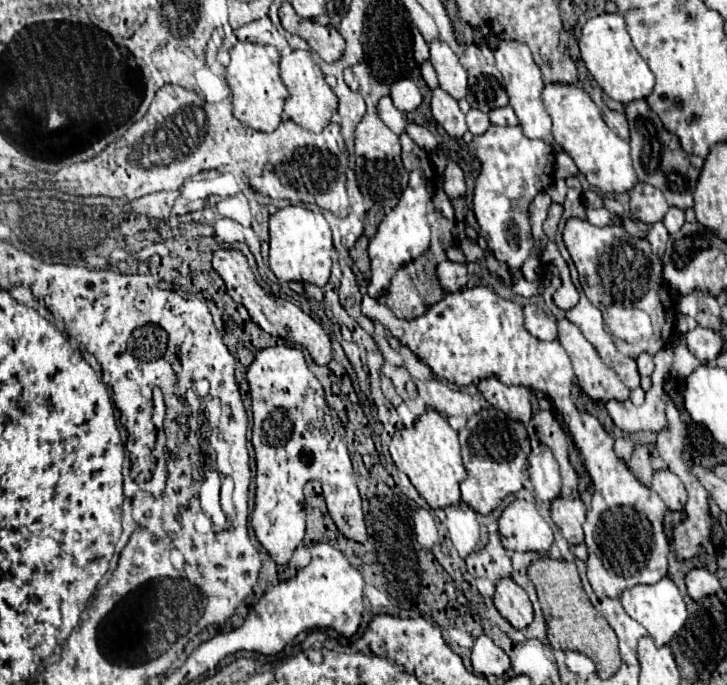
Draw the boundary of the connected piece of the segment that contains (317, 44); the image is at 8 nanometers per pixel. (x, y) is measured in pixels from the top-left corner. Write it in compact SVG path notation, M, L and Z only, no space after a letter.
M284 3L280 7L280 21L288 33L294 33L294 35L302 37L304 41L308 41L308 45L326 63L336 63L342 57L346 43L336 27L322 27L310 19L298 17L290 3Z

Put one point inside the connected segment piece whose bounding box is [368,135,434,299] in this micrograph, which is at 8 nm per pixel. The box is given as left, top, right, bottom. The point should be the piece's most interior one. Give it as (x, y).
(403, 236)

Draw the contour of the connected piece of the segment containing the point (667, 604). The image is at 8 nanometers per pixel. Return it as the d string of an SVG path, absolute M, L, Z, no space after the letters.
M664 577L656 585L636 585L632 589L626 589L622 593L620 601L622 601L624 611L650 633L650 637L654 639L654 643L658 647L670 643L670 639L684 627L686 617L688 617L688 611L686 603L682 599L682 593L678 591L676 583L670 577Z

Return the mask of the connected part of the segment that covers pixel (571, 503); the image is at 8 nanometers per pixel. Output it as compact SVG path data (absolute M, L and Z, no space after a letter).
M554 499L552 501L552 521L560 527L562 535L572 545L584 543L582 525L586 521L586 505L578 499Z

